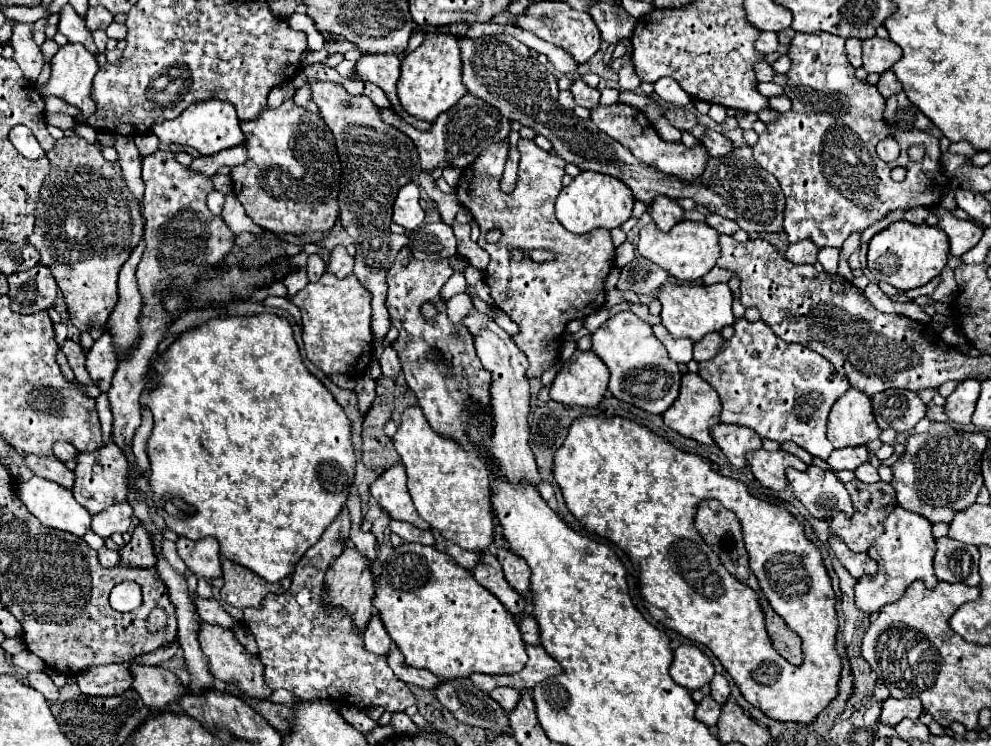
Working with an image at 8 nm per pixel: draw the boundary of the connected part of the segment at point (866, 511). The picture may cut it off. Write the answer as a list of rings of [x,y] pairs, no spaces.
[[[853,479],[853,481],[845,483],[845,487],[851,495],[855,515],[847,517],[845,513],[839,512],[833,519],[829,520],[829,525],[831,525],[833,533],[839,539],[843,539],[851,551],[865,553],[871,547],[871,543],[877,539],[877,535],[881,535],[881,531],[885,531],[883,523],[889,517],[889,513],[897,507],[897,493],[893,491],[893,487],[889,483],[883,483],[883,481],[869,485],[869,483],[863,483],[859,479]]]

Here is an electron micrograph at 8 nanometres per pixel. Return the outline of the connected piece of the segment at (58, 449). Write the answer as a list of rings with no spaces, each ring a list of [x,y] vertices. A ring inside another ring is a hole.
[[[59,441],[53,445],[53,455],[59,461],[69,461],[69,459],[77,459],[77,449],[65,441]]]

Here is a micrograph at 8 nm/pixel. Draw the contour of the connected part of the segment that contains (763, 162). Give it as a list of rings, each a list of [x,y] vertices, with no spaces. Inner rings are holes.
[[[797,33],[791,41],[789,49],[791,57],[791,69],[787,73],[787,87],[785,93],[793,101],[793,109],[789,113],[783,113],[777,121],[767,123],[767,131],[759,135],[757,145],[753,147],[755,161],[773,177],[779,181],[783,193],[785,193],[785,219],[783,229],[787,233],[789,243],[811,239],[819,247],[837,247],[841,249],[843,241],[853,231],[863,231],[877,219],[883,219],[893,209],[911,209],[911,207],[931,207],[941,201],[945,195],[945,187],[949,185],[949,179],[939,173],[939,139],[925,133],[903,133],[893,135],[893,139],[899,143],[901,153],[895,161],[885,163],[875,153],[875,145],[889,135],[889,129],[883,121],[883,109],[885,99],[877,91],[877,87],[869,87],[867,83],[861,83],[855,77],[855,69],[847,61],[845,53],[845,39],[831,35],[831,33]],[[913,143],[925,145],[925,159],[919,163],[911,163],[907,159],[907,149]],[[893,167],[907,167],[907,177],[897,183],[891,179]]]

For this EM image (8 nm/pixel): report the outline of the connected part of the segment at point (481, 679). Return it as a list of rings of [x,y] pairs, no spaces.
[[[527,645],[529,661],[523,671],[513,675],[485,675],[485,673],[473,673],[471,681],[481,691],[493,691],[493,687],[513,687],[513,689],[531,689],[535,683],[549,679],[553,675],[559,675],[563,667],[541,647],[541,645]]]

